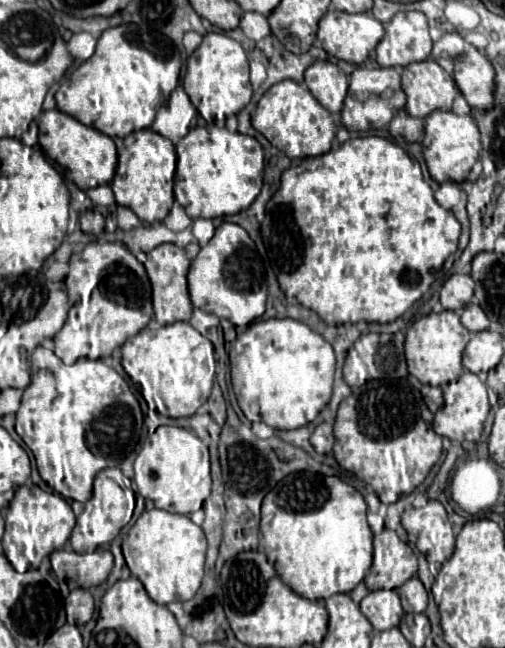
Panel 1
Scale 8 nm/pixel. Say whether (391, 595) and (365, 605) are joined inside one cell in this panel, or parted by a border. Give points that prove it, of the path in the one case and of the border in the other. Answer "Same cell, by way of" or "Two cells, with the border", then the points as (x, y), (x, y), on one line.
Same cell, by way of (378, 599)

